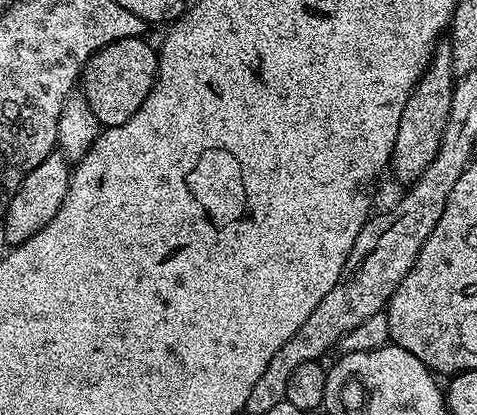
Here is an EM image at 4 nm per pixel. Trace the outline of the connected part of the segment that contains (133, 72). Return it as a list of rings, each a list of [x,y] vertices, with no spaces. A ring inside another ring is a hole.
[[[144,37],[118,39],[102,47],[84,65],[82,92],[90,103],[90,111],[94,111],[101,126],[126,123],[126,119],[130,119],[130,115],[142,107],[146,95],[150,95],[152,84],[156,82],[158,53],[146,42]]]

